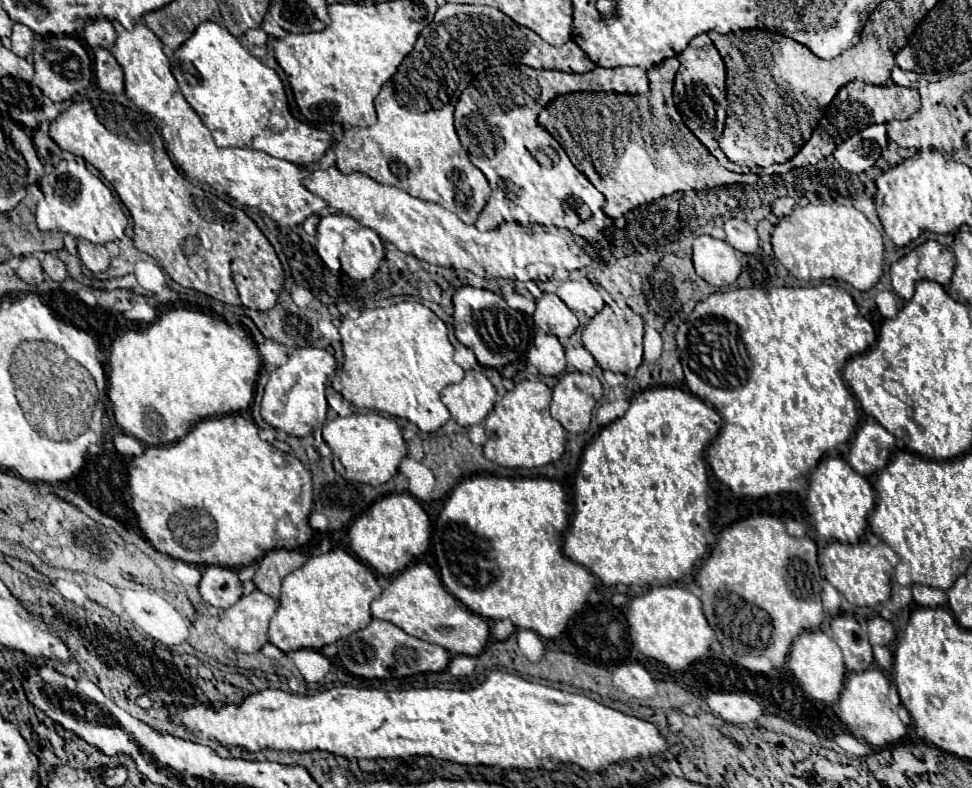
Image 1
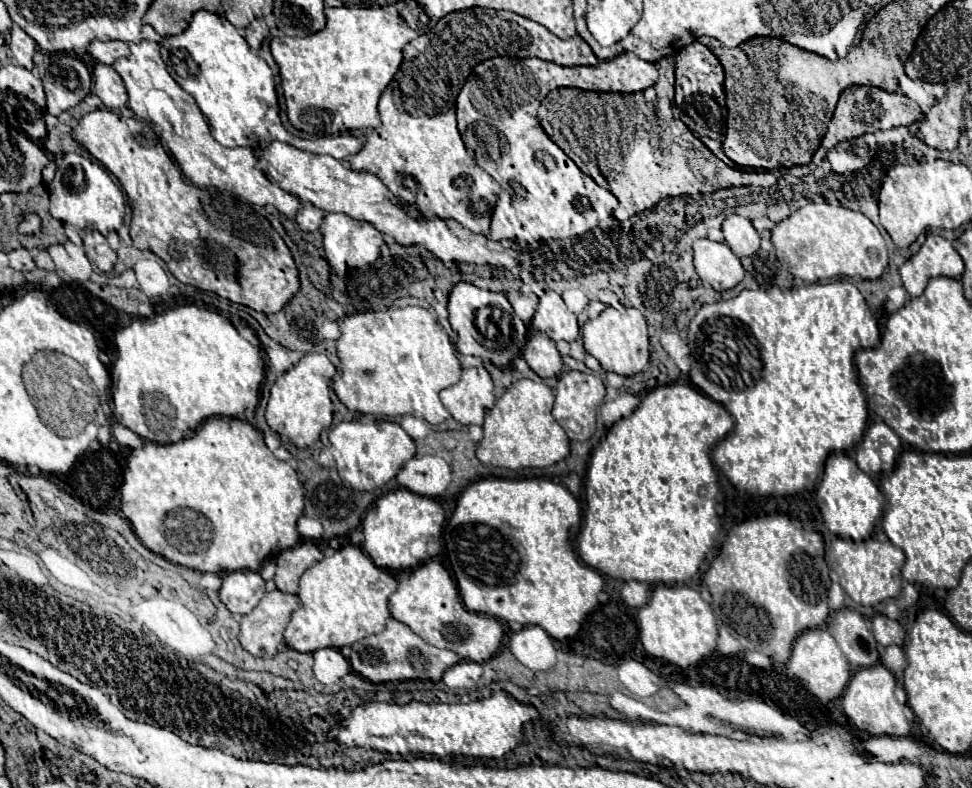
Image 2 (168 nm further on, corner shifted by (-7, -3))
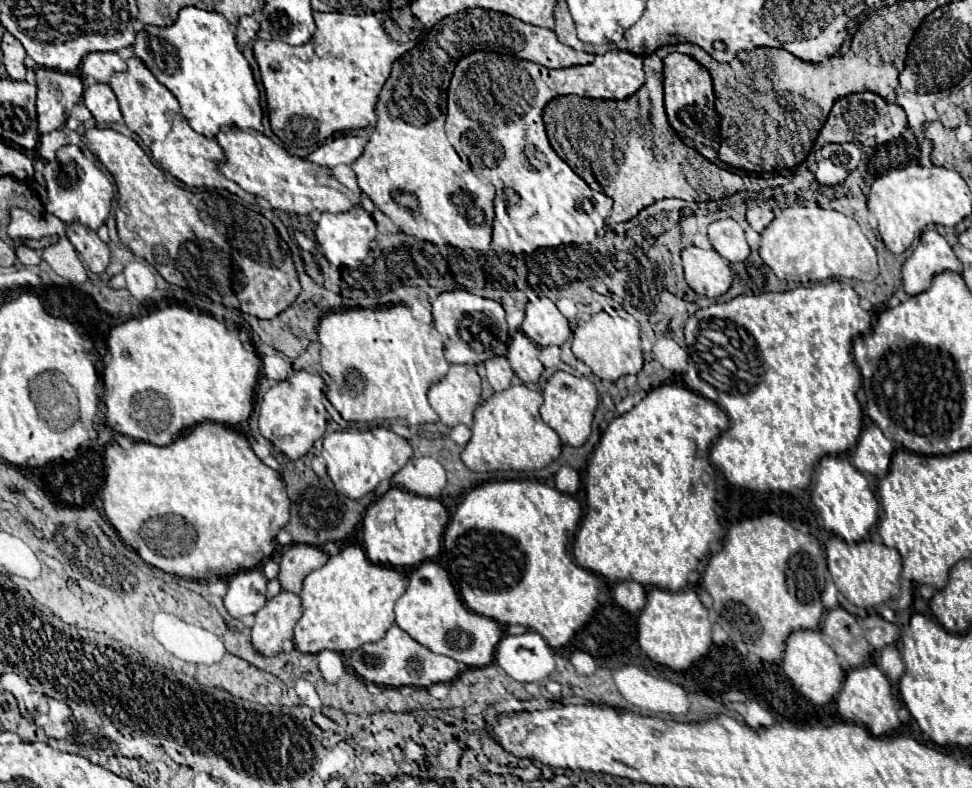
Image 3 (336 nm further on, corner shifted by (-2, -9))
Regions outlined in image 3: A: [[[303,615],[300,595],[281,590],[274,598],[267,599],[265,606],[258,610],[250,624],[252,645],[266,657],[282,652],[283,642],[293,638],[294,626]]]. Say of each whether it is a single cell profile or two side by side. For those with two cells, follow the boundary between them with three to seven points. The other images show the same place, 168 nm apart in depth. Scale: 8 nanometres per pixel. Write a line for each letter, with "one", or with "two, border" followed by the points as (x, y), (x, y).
A: one

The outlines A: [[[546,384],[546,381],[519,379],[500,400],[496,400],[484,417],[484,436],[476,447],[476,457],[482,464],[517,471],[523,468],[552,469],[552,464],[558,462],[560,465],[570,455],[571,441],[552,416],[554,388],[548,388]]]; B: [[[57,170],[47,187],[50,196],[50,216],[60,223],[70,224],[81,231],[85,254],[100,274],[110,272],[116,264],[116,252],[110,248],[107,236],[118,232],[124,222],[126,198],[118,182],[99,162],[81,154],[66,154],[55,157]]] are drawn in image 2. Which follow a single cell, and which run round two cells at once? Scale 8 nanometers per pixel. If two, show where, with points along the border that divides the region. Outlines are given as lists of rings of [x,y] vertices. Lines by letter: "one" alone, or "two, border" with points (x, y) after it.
A: one
B: two, border (81, 231), (85, 229), (95, 230), (106, 237)

